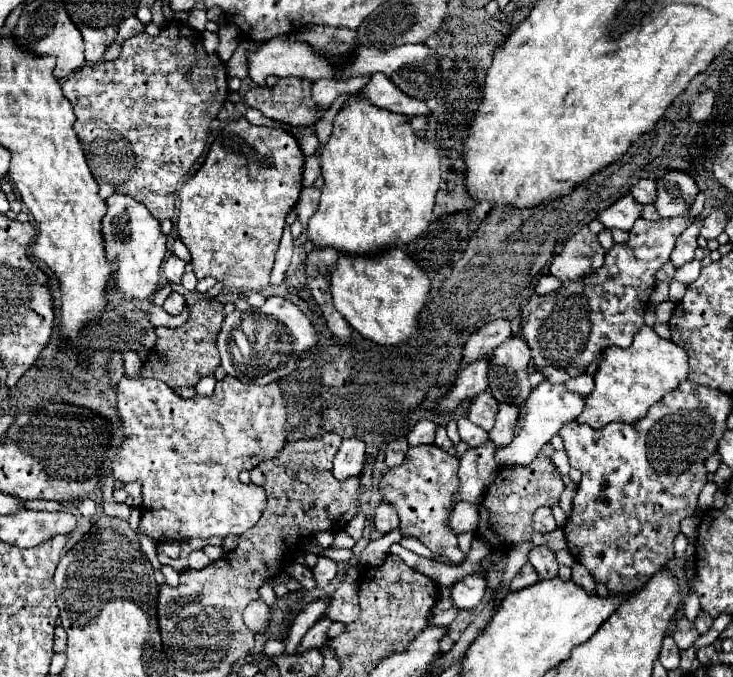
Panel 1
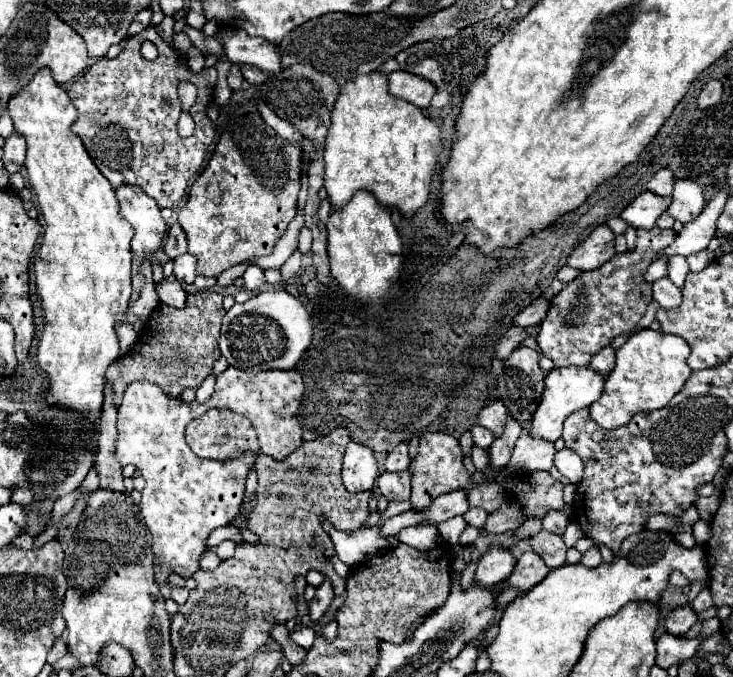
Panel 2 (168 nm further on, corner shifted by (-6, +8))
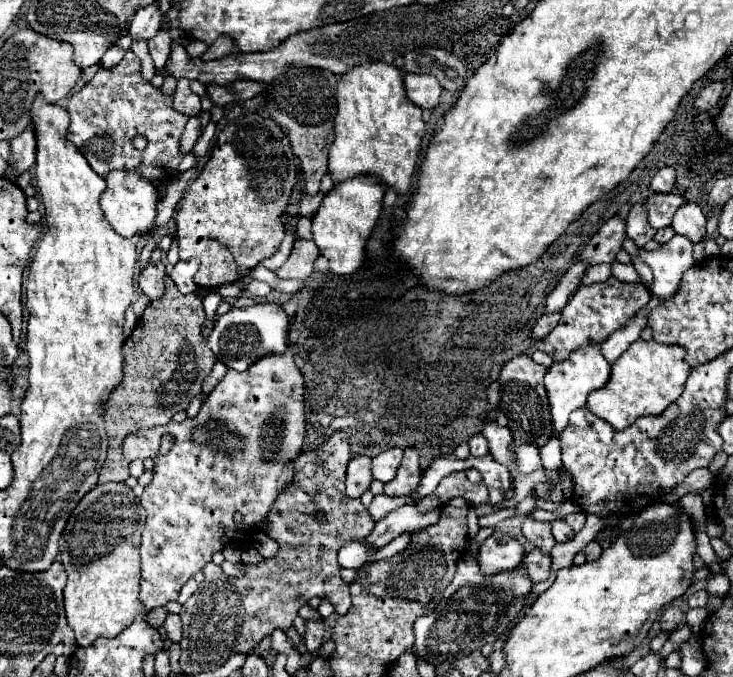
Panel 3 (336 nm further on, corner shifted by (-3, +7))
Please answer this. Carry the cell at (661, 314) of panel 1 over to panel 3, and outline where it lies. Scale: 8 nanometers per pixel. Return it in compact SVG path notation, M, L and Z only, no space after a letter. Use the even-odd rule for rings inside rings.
M675 235L671 241L659 245L655 251L643 251L641 259L653 271L653 287L651 293L661 301L669 301L681 281L681 275L695 265L693 259L693 243L683 235Z

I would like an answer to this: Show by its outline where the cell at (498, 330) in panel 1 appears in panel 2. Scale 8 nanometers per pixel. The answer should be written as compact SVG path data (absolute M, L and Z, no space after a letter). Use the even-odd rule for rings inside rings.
M538 298L534 300L530 306L526 306L522 312L518 312L512 320L512 326L520 326L520 328L530 328L534 324L538 324L542 320L542 316L546 316L546 308L550 304L550 298Z

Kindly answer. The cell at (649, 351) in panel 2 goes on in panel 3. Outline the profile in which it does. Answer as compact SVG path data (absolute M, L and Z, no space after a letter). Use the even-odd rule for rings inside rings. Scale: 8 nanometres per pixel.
M635 341L615 363L611 381L589 395L587 409L597 417L605 419L613 429L623 431L633 425L639 417L661 415L671 403L675 403L691 373L691 367L683 359L685 349L681 345L661 345L657 341Z

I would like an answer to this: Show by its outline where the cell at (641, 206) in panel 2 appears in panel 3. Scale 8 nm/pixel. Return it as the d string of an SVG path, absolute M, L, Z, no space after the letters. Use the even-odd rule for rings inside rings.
M655 193L655 195L651 195L651 197L645 201L647 213L649 213L649 223L651 223L655 229L669 227L675 211L677 211L683 203L685 203L685 199L683 199L681 195L677 195L677 193L667 193L667 195Z

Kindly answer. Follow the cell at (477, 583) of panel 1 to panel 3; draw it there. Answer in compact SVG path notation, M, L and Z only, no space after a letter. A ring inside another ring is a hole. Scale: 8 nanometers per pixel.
M495 529L495 533L487 537L485 543L481 545L479 565L483 573L495 575L507 569L515 569L523 561L523 557L525 557L523 545L517 539L509 537L507 533Z

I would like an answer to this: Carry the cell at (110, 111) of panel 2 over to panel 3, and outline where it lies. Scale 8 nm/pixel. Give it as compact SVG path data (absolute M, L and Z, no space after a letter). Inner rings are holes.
M127 51L123 61L119 65L115 65L115 69L97 71L97 75L79 93L69 97L67 111L71 115L71 125L69 125L67 139L85 155L85 159L89 161L93 171L99 173L101 177L105 177L109 171L115 171L115 169L123 169L123 171L139 169L149 181L167 183L169 179L173 179L177 175L177 165L183 159L183 155L179 151L179 137L183 133L185 123L189 121L187 115L173 109L171 101L173 101L173 97L165 97L161 93L161 89L151 87L151 83L147 83L141 77L141 61L137 59L137 55L133 51ZM137 133L141 133L149 139L149 145L145 151L137 151L131 145L131 139Z

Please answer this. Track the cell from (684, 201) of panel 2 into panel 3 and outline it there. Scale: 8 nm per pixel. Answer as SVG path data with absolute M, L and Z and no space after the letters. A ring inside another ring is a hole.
M685 203L673 217L671 227L675 229L675 233L685 235L691 243L699 243L705 237L705 225L707 225L707 217L703 215L701 207L695 203Z

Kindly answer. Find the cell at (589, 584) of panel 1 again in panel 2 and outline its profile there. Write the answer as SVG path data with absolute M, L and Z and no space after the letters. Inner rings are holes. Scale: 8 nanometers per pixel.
M592 546L586 554L582 554L582 560L580 560L584 566L588 568L596 568L602 564L602 556L600 556L600 550L596 546Z

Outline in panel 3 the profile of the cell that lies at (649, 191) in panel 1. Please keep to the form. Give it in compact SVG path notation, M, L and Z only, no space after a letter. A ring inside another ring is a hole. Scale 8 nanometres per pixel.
M663 167L653 177L651 191L655 191L655 193L671 193L673 185L675 185L675 169L673 167Z

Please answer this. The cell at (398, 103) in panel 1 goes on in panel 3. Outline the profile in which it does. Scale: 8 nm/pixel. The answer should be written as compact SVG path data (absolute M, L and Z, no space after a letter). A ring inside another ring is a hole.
M405 75L407 97L421 109L433 109L439 103L443 87L431 75Z

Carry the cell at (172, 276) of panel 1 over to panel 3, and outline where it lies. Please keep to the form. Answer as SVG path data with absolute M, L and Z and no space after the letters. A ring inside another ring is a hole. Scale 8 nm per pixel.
M189 259L189 261L179 261L173 269L171 269L171 279L175 283L175 287L183 293L189 295L197 289L197 285L193 283L193 275L199 269L199 259Z

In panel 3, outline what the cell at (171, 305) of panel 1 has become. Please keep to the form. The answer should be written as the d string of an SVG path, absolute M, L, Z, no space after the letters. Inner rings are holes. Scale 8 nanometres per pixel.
M161 261L157 263L147 263L141 273L139 273L139 287L141 291L153 301L155 297L161 297L165 293L165 285L163 285L163 277L165 277L165 265Z

